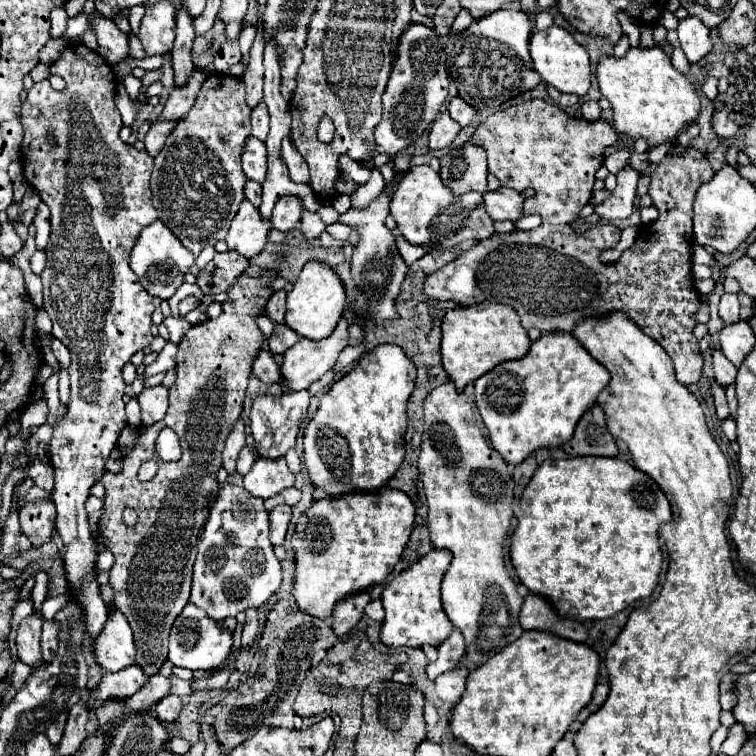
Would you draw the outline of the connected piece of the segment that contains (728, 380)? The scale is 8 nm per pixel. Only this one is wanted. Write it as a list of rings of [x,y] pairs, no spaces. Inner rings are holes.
[[[715,349],[713,351],[713,369],[715,369],[715,381],[721,385],[721,387],[729,387],[735,383],[735,377],[737,377],[737,367],[719,351]]]

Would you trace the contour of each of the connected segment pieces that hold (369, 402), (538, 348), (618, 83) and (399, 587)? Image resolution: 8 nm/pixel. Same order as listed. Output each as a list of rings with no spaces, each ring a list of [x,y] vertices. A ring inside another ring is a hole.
[[[379,345],[321,397],[317,413],[303,431],[305,467],[315,487],[339,497],[387,485],[405,457],[407,401],[415,375],[415,365],[399,345]]]
[[[547,333],[541,335],[535,343],[531,343],[531,349],[525,357],[503,361],[495,369],[479,377],[475,381],[475,401],[481,419],[489,431],[493,449],[497,449],[507,463],[517,465],[539,447],[565,445],[573,437],[577,421],[595,405],[597,395],[609,381],[609,371],[597,359],[593,359],[589,351],[571,333]]]
[[[629,47],[621,59],[615,55],[601,55],[595,73],[603,97],[613,107],[613,125],[617,133],[629,139],[643,137],[653,147],[673,139],[685,123],[697,119],[699,97],[693,85],[683,73],[673,69],[669,57],[659,47]]]
[[[433,549],[423,555],[409,569],[399,573],[381,595],[385,607],[385,619],[381,627],[381,641],[391,647],[423,647],[423,645],[439,645],[453,631],[451,621],[443,613],[441,607],[441,581],[451,563],[449,549]]]

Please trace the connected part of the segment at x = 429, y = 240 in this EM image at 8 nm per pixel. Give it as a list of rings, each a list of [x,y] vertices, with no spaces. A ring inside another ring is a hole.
[[[429,165],[411,167],[405,173],[397,191],[393,193],[389,209],[399,233],[411,245],[437,245],[437,251],[449,251],[467,239],[479,241],[495,233],[493,219],[485,211],[483,197],[477,191],[453,197],[453,193],[449,193],[449,187],[441,181],[439,173]]]

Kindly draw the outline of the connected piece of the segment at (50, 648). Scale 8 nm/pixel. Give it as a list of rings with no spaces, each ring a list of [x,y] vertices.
[[[49,619],[43,621],[43,635],[41,635],[41,651],[45,661],[53,661],[53,653],[57,653],[57,621]]]

